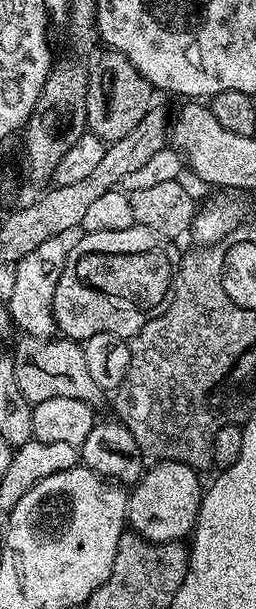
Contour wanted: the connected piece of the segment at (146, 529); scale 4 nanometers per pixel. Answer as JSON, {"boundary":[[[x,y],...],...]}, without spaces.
{"boundary":[[[166,461],[165,463],[153,462],[140,477],[140,482],[131,488],[128,497],[128,521],[127,526],[143,539],[151,543],[174,543],[184,541],[191,536],[192,529],[196,525],[198,509],[200,508],[200,496],[202,494],[201,476],[190,465],[178,461]]]}

